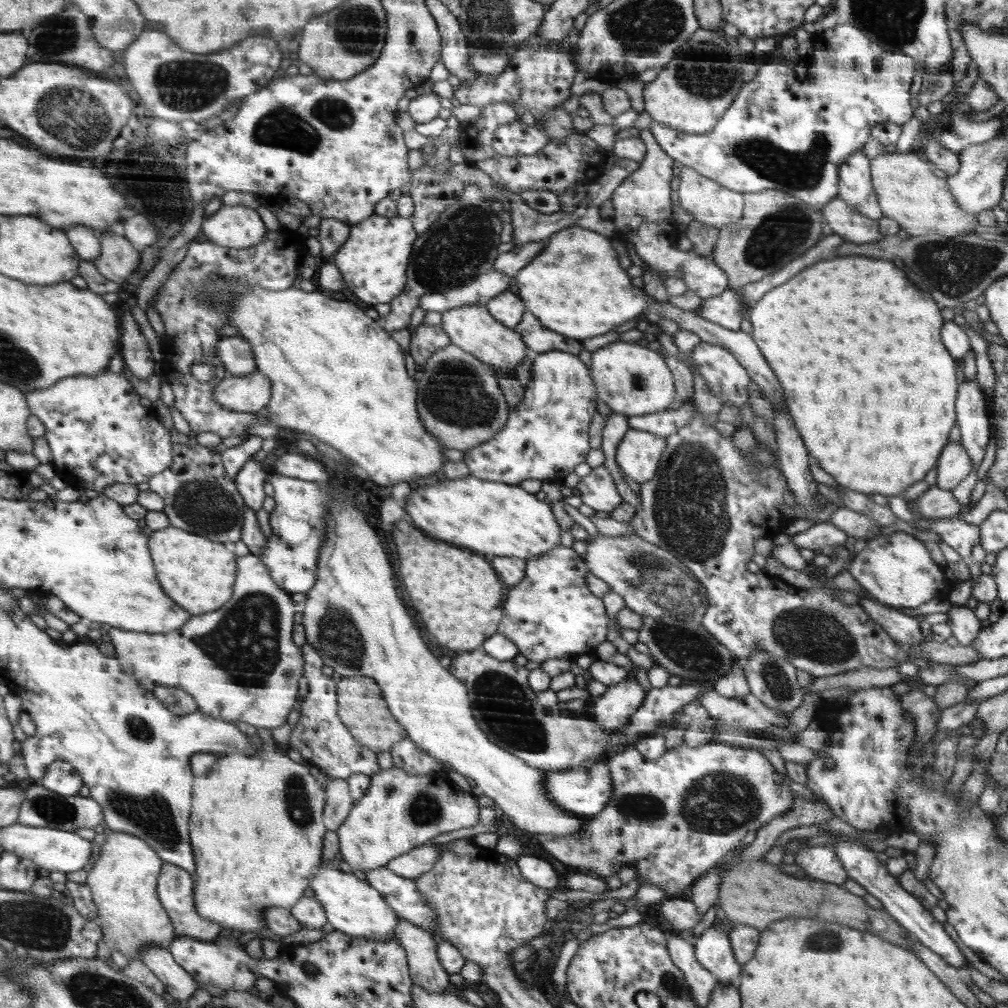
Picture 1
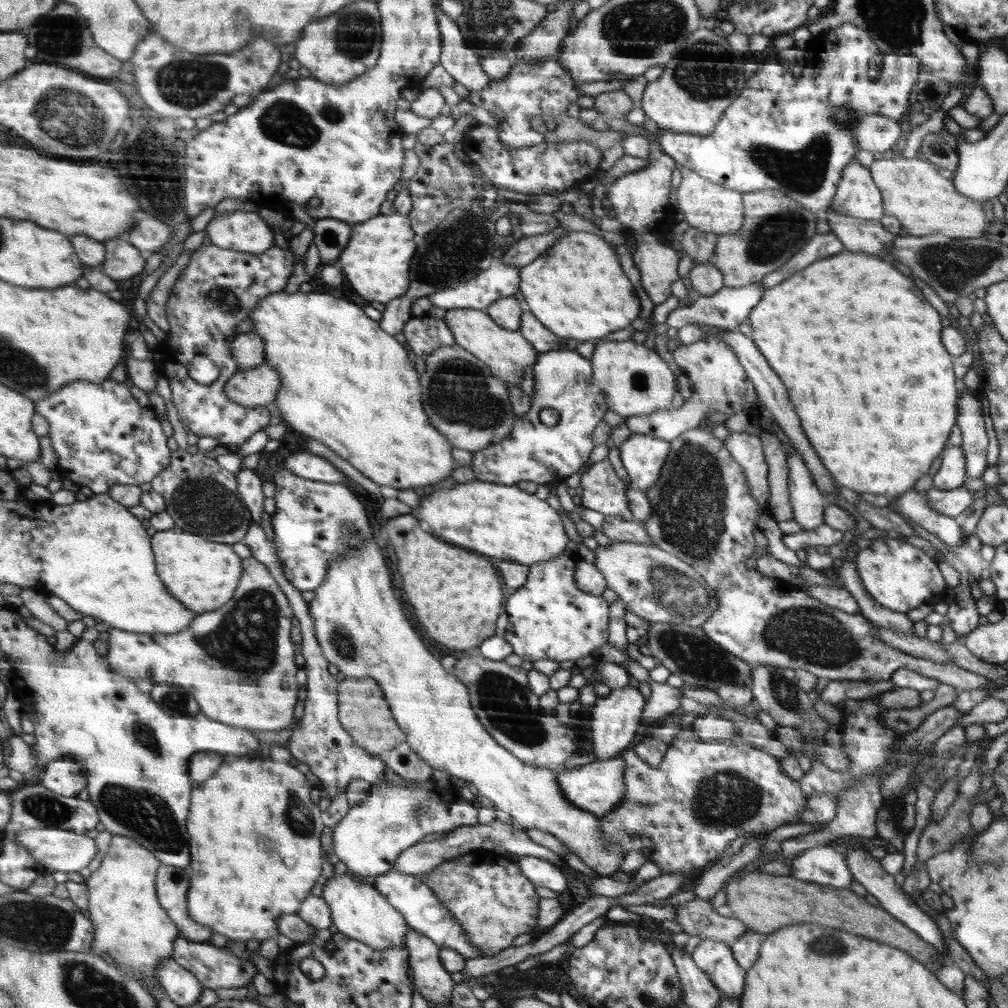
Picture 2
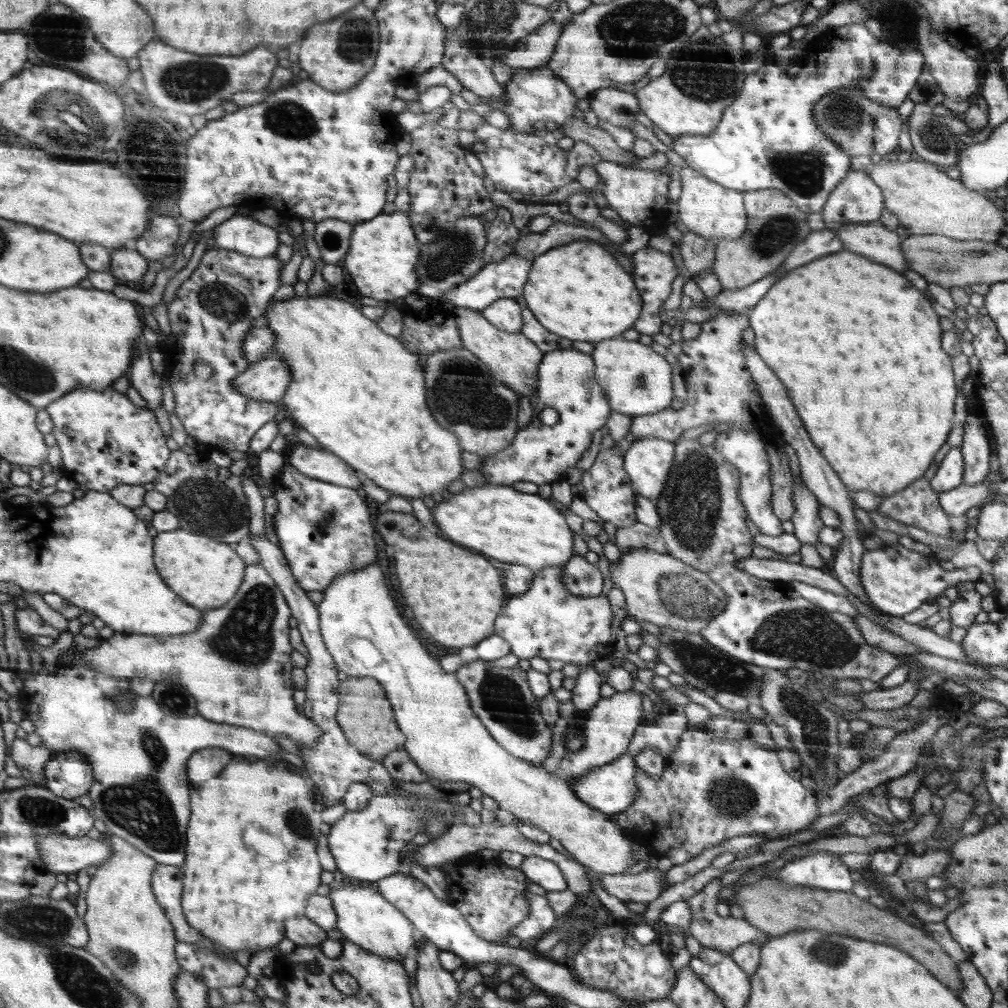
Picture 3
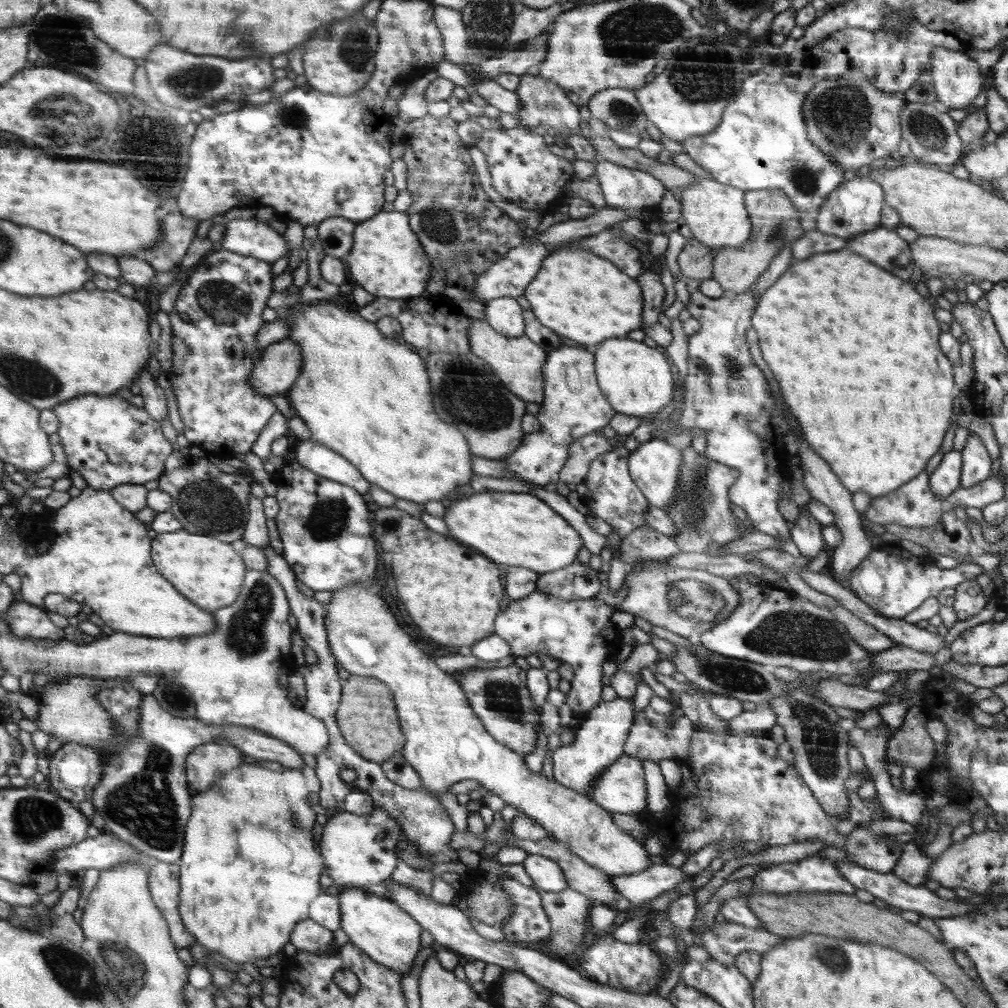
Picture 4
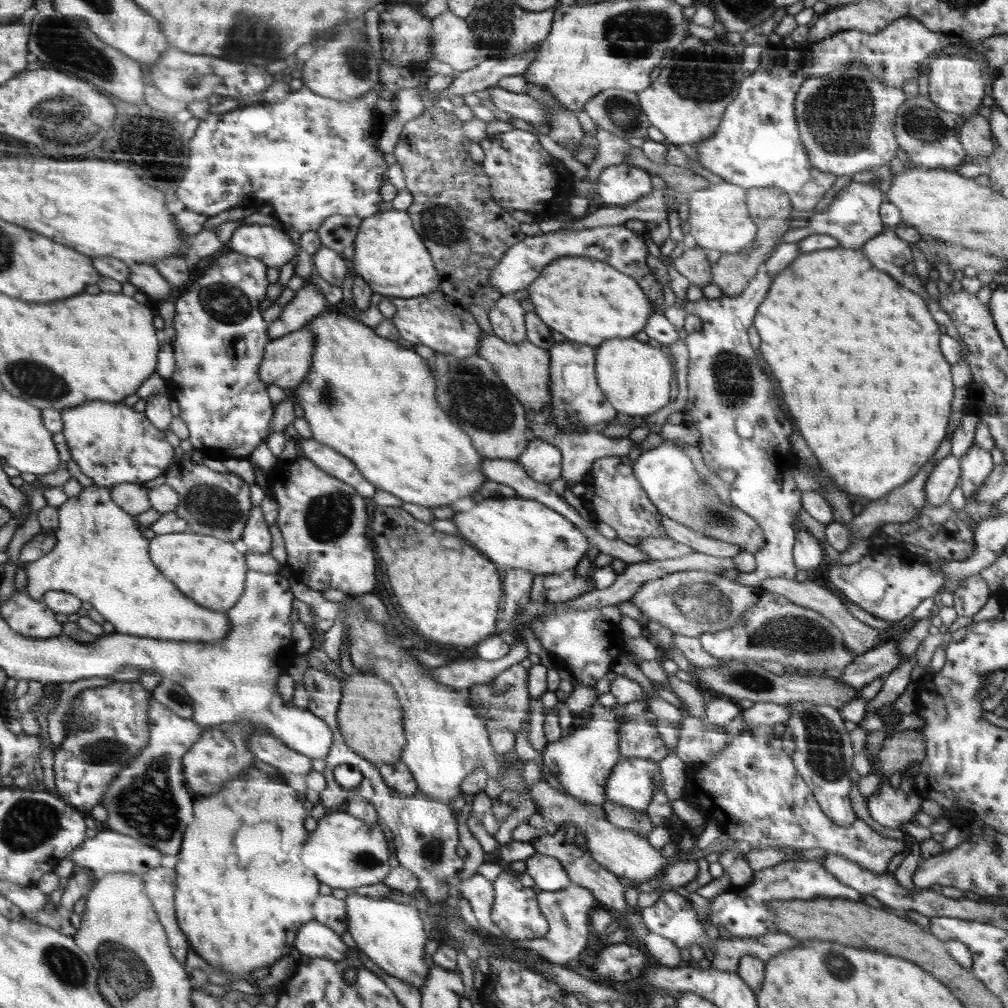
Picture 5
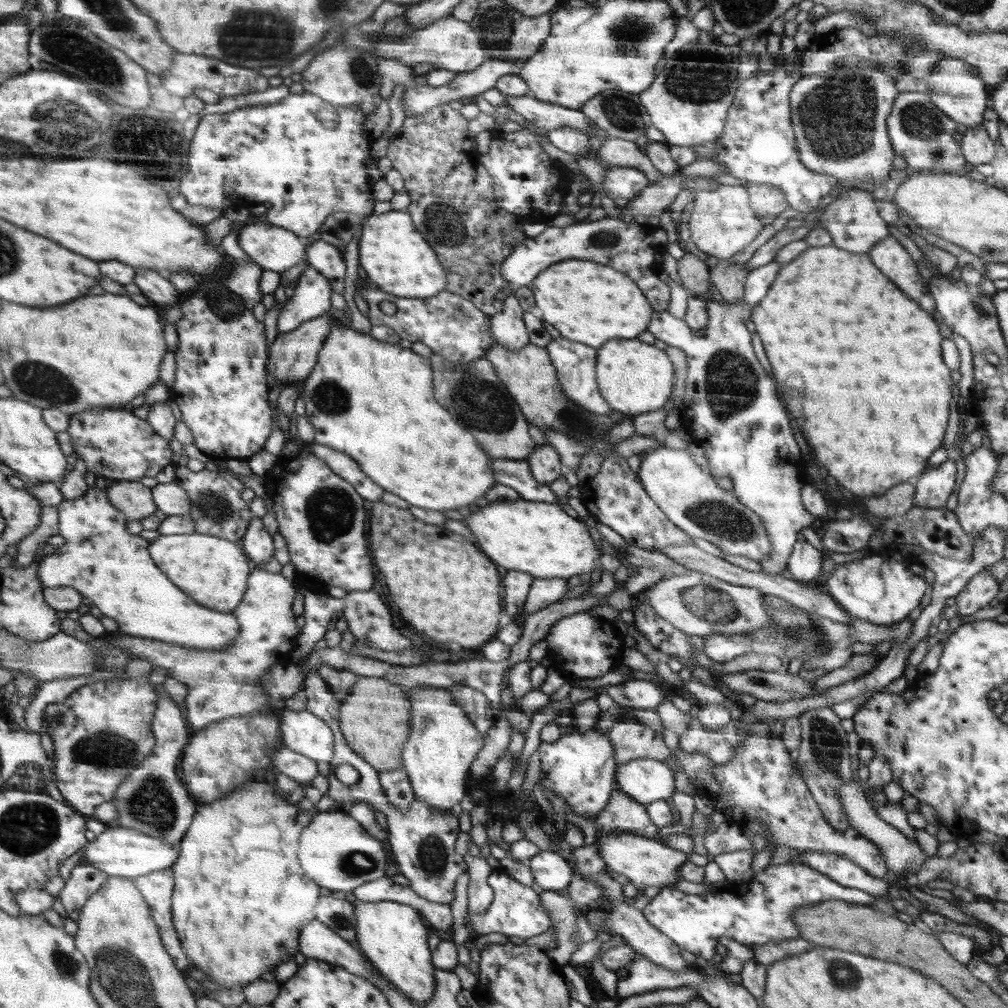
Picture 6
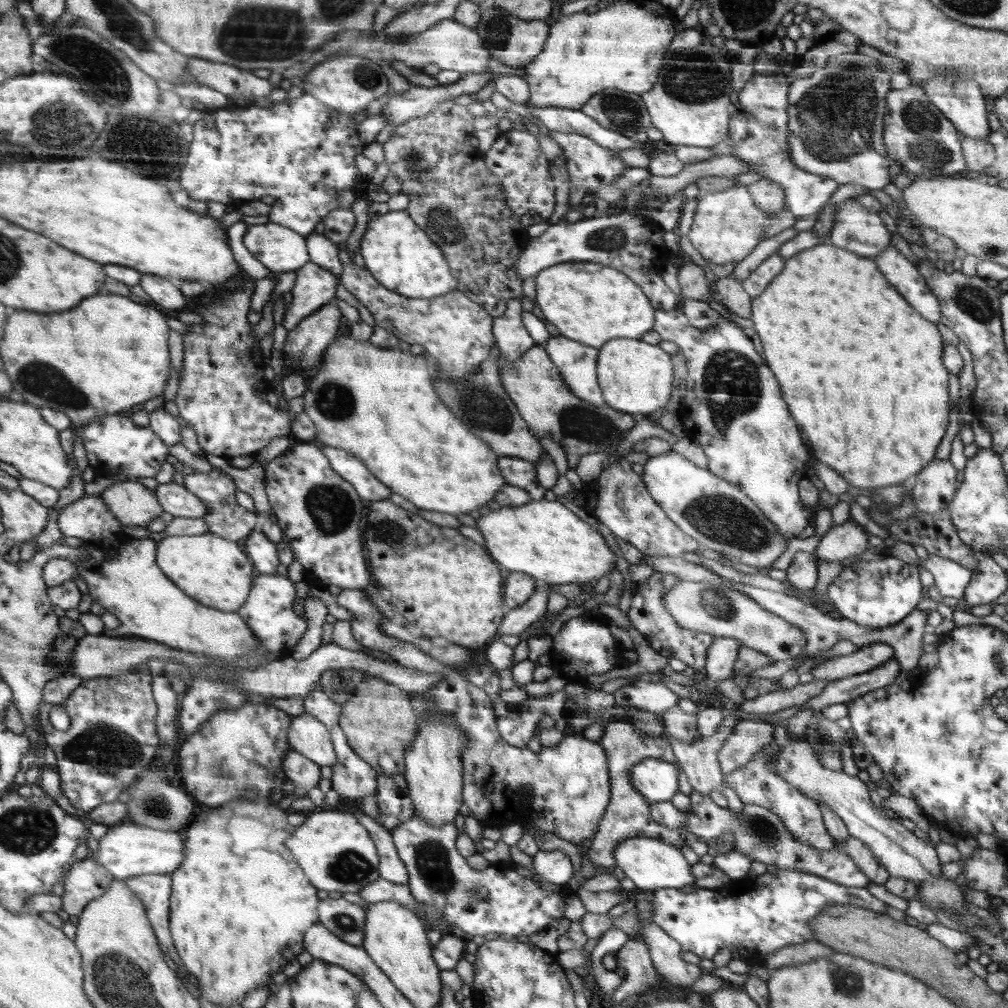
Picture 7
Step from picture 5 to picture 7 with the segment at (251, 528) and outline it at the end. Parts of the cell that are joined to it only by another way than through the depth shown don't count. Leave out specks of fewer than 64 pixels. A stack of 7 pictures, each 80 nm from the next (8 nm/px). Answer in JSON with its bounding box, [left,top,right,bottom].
[242,529,280,575]

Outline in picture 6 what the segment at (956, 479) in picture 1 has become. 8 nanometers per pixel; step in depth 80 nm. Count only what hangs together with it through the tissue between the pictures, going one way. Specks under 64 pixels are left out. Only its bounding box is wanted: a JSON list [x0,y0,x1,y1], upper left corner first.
[913,457,956,508]

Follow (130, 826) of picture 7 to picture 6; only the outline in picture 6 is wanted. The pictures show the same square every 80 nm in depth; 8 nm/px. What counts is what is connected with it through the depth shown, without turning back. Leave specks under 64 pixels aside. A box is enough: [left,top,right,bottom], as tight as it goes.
[82,828,180,879]

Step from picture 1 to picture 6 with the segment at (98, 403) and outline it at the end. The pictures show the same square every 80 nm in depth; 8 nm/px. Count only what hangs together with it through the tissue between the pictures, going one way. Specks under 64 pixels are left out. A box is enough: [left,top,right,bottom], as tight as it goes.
[68,406,172,485]

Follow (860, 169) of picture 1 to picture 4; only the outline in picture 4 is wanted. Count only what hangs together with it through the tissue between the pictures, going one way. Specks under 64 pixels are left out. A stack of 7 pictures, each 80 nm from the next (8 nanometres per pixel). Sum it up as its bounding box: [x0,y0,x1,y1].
[815,176,885,240]

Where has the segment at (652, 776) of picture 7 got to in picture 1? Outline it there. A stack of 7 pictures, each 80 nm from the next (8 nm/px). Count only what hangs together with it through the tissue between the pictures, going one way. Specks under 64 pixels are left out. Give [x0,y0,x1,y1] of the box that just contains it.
[545,763,613,817]

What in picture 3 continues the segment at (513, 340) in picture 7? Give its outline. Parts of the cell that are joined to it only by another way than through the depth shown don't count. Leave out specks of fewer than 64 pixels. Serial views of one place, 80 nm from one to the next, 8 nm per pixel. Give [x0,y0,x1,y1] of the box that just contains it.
[481,298,523,333]

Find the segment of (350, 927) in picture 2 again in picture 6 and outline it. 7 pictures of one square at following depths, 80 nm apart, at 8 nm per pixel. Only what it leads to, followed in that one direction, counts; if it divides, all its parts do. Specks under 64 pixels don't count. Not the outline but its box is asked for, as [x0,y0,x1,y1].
[352,899,435,1006]

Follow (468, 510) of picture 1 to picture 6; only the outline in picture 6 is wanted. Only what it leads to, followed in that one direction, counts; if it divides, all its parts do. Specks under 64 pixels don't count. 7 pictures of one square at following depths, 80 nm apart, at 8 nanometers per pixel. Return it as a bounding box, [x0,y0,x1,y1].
[466,498,600,580]

